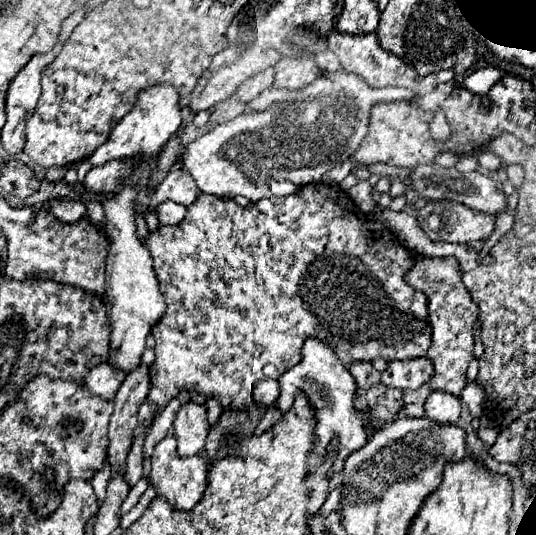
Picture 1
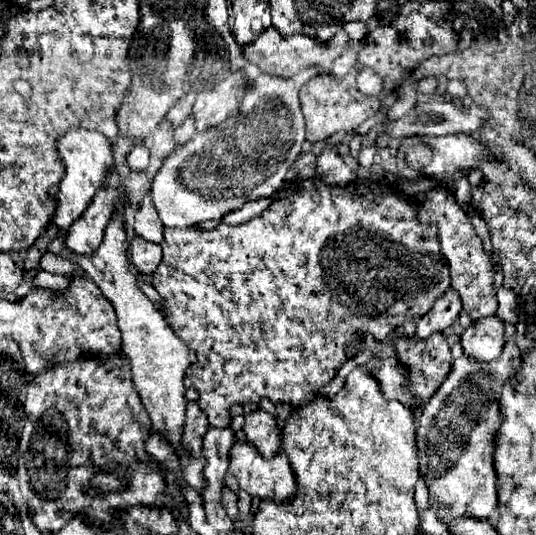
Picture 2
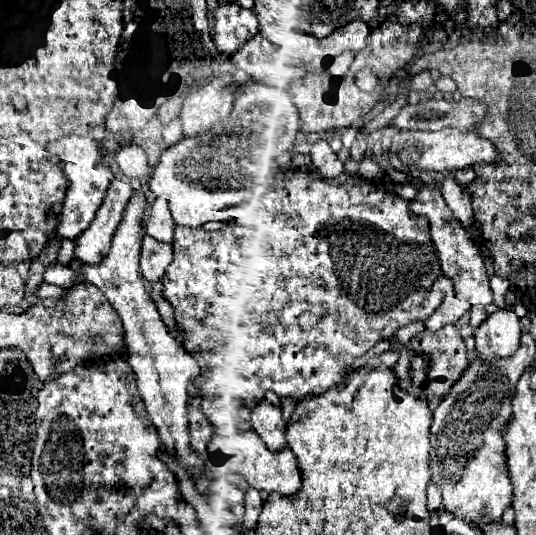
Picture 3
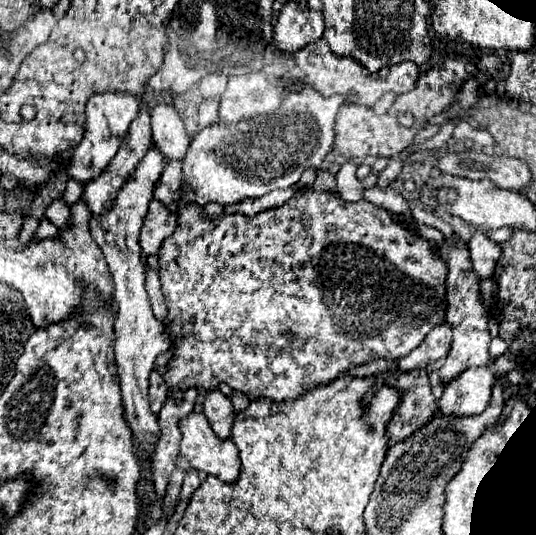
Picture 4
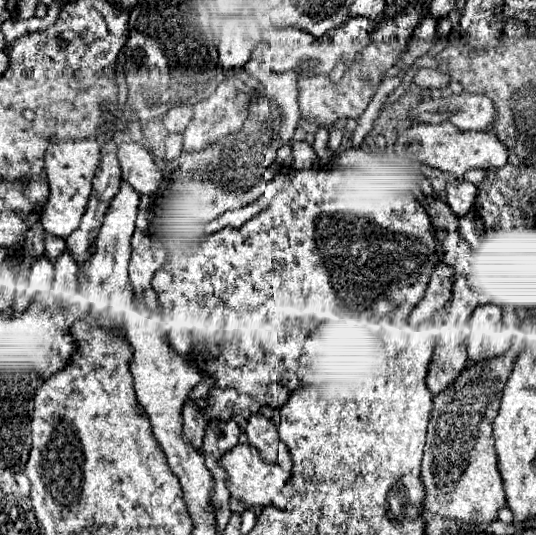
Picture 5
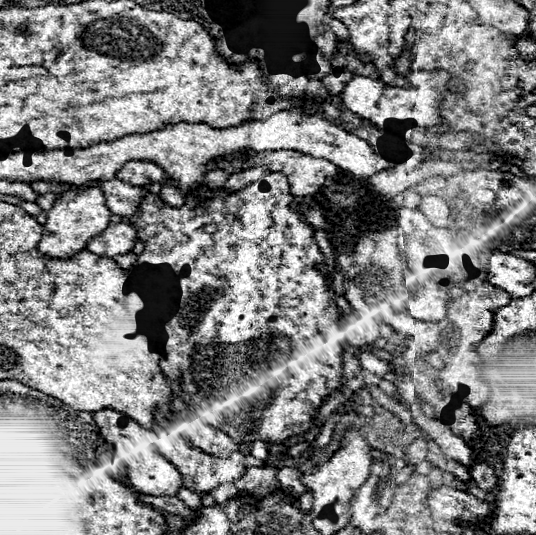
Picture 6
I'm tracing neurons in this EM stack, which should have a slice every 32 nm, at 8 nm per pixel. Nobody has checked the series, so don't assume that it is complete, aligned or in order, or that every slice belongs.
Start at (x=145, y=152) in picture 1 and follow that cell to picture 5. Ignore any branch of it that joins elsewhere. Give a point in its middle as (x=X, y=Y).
(x=70, y=166)

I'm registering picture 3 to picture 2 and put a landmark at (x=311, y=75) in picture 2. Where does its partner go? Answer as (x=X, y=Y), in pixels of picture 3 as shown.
(x=306, y=70)

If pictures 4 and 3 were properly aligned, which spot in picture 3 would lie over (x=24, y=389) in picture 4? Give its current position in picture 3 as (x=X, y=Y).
(x=50, y=445)

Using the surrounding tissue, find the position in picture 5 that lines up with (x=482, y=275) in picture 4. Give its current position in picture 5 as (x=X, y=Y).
(x=464, y=216)

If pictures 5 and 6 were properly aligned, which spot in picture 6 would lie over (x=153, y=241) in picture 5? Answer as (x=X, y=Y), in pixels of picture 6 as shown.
(x=319, y=180)

